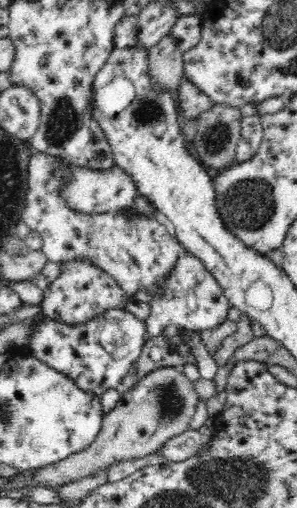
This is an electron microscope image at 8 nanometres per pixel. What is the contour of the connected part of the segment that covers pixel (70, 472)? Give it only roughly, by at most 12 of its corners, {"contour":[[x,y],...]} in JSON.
{"contour":[[179,367],[144,375],[89,448],[34,471],[64,485],[158,453],[199,401]]}

